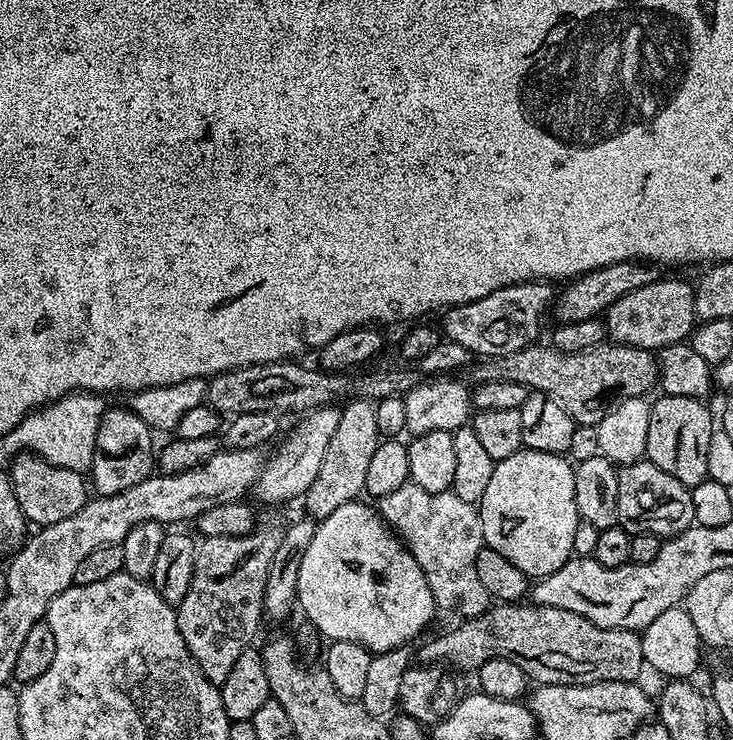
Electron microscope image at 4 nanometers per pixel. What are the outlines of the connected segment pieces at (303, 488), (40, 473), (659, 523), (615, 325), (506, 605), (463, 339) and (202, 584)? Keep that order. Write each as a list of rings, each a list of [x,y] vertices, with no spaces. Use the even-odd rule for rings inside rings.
[[[336,406],[313,408],[307,420],[288,440],[288,444],[263,461],[260,476],[254,485],[254,496],[264,504],[284,504],[287,500],[303,497],[318,476],[326,456],[327,446],[338,428],[341,409]]]
[[[25,454],[20,459],[13,460],[10,475],[14,498],[18,498],[18,506],[25,521],[32,523],[33,520],[36,526],[62,522],[62,518],[78,514],[78,510],[85,508],[90,499],[90,484],[85,473],[54,466],[41,456]]]
[[[647,458],[636,464],[623,465],[618,471],[618,514],[616,523],[629,536],[654,534],[671,538],[694,524],[694,502],[691,491],[678,478],[658,470]]]
[[[657,278],[639,290],[633,290],[623,298],[618,298],[606,313],[606,336],[617,344],[631,347],[659,350],[687,341],[696,327],[694,310],[694,288],[684,280],[664,280]]]
[[[496,602],[489,607],[487,612],[480,616],[474,616],[460,622],[460,626],[444,633],[426,643],[418,652],[417,661],[422,664],[447,664],[451,667],[458,667],[462,670],[475,670],[482,666],[482,662],[490,662],[490,658],[510,658],[516,665],[522,666],[522,670],[528,675],[529,681],[541,684],[597,684],[598,682],[636,682],[641,678],[640,671],[645,671],[644,655],[642,654],[642,642],[640,632],[626,630],[625,628],[599,628],[594,622],[574,614],[570,610],[562,610],[554,606],[542,606],[531,602]]]
[[[548,282],[502,286],[486,298],[458,304],[443,313],[442,332],[449,341],[464,346],[473,357],[485,358],[514,354],[520,348],[535,345],[544,328],[544,319],[554,308],[553,285]]]
[[[264,524],[244,536],[223,536],[222,538],[204,538],[199,541],[194,562],[194,578],[186,598],[176,608],[178,630],[182,630],[182,638],[202,674],[211,684],[219,686],[226,682],[230,669],[234,666],[238,654],[253,643],[260,622],[265,619],[263,594],[266,593],[267,574],[270,572],[271,559],[279,543],[282,542],[285,525]]]

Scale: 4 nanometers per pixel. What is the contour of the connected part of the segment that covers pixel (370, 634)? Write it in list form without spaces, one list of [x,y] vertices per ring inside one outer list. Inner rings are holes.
[[[361,502],[339,506],[338,510],[317,523],[314,538],[302,554],[298,573],[296,599],[309,625],[329,641],[358,642],[369,652],[392,652],[408,644],[435,616],[438,609],[434,594],[422,574],[422,566],[414,562],[414,554],[404,541],[389,528],[379,511]]]

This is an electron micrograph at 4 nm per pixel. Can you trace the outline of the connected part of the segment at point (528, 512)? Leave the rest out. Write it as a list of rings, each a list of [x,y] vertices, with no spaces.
[[[521,450],[510,454],[510,458],[496,461],[494,474],[490,474],[490,482],[486,485],[486,494],[482,494],[478,505],[485,545],[498,550],[502,558],[514,562],[514,566],[529,578],[554,574],[574,555],[574,534],[581,519],[574,502],[576,474],[573,465],[568,465],[564,459],[563,455],[554,452]]]

